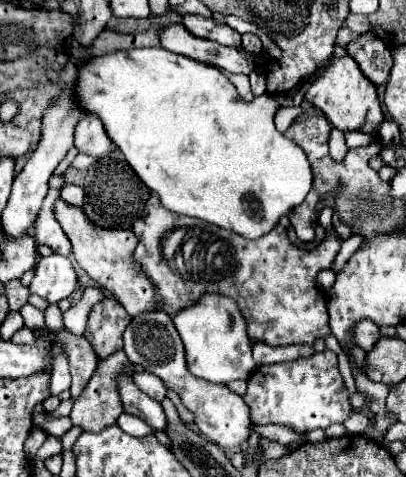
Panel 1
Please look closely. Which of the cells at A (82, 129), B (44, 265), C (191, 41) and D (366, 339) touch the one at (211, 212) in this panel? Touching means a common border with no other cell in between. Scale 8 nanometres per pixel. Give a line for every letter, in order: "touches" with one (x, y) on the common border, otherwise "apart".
A: touches (102, 124)
B: apart
C: touches (193, 58)
D: apart

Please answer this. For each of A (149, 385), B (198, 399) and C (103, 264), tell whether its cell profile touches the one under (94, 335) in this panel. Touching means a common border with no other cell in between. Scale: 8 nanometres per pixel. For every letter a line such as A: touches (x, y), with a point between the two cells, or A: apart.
A: apart
B: touches (123, 332)
C: touches (119, 303)

